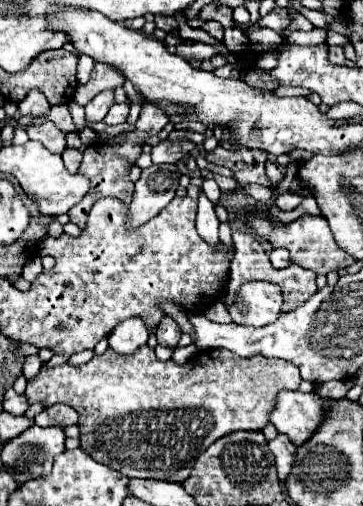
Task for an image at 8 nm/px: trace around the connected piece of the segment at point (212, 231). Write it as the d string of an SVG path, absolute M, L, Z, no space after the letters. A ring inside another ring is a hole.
M201 193L201 197L198 198L197 207L197 233L199 237L209 243L211 247L219 249L219 221L217 221L217 215L213 211L213 205L211 201L205 197L205 193Z

